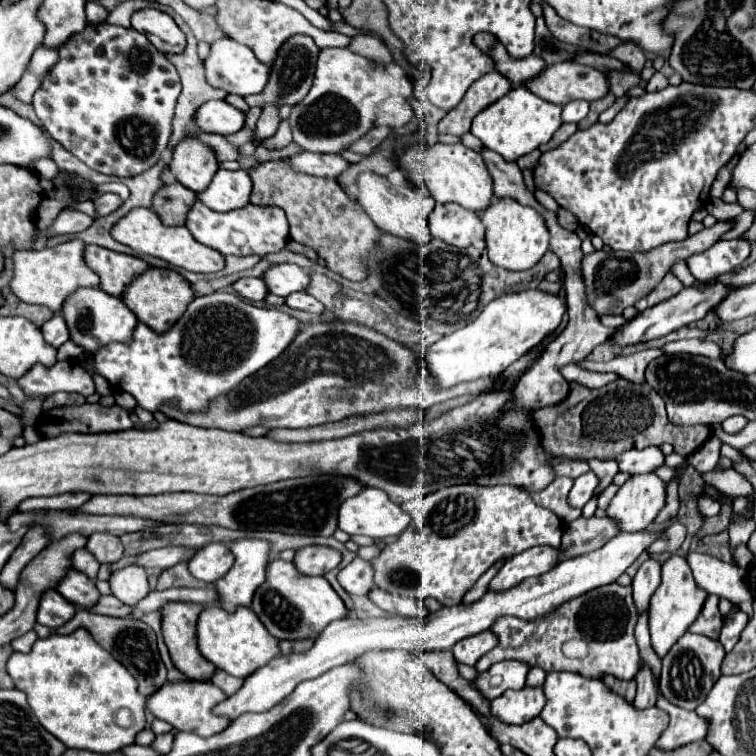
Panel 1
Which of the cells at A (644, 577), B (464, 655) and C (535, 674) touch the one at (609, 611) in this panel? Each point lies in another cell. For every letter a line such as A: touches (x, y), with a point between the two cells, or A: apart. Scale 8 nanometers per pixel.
A: touches (633, 601)
B: touches (491, 647)
C: touches (540, 667)

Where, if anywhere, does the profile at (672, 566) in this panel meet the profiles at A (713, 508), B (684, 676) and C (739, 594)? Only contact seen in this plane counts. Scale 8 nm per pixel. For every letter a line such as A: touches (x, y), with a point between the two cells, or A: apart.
A: apart
B: touches (675, 643)
C: touches (694, 578)

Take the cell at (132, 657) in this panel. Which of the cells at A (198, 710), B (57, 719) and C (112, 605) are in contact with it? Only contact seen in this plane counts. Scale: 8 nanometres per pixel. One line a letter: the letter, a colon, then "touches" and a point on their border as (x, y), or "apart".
A: touches (157, 689)
B: touches (109, 654)
C: touches (109, 615)

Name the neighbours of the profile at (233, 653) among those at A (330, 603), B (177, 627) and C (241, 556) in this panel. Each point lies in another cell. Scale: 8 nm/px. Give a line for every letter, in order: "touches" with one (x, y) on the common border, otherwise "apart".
A: touches (263, 624)
B: touches (197, 641)
C: touches (232, 611)

